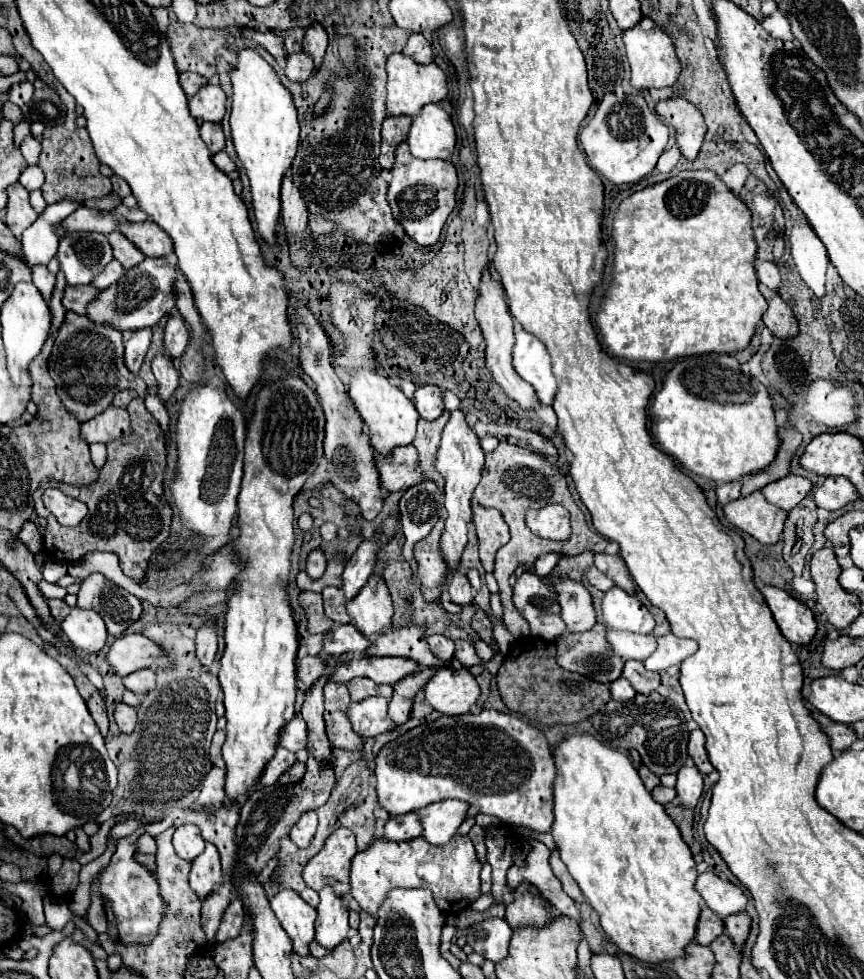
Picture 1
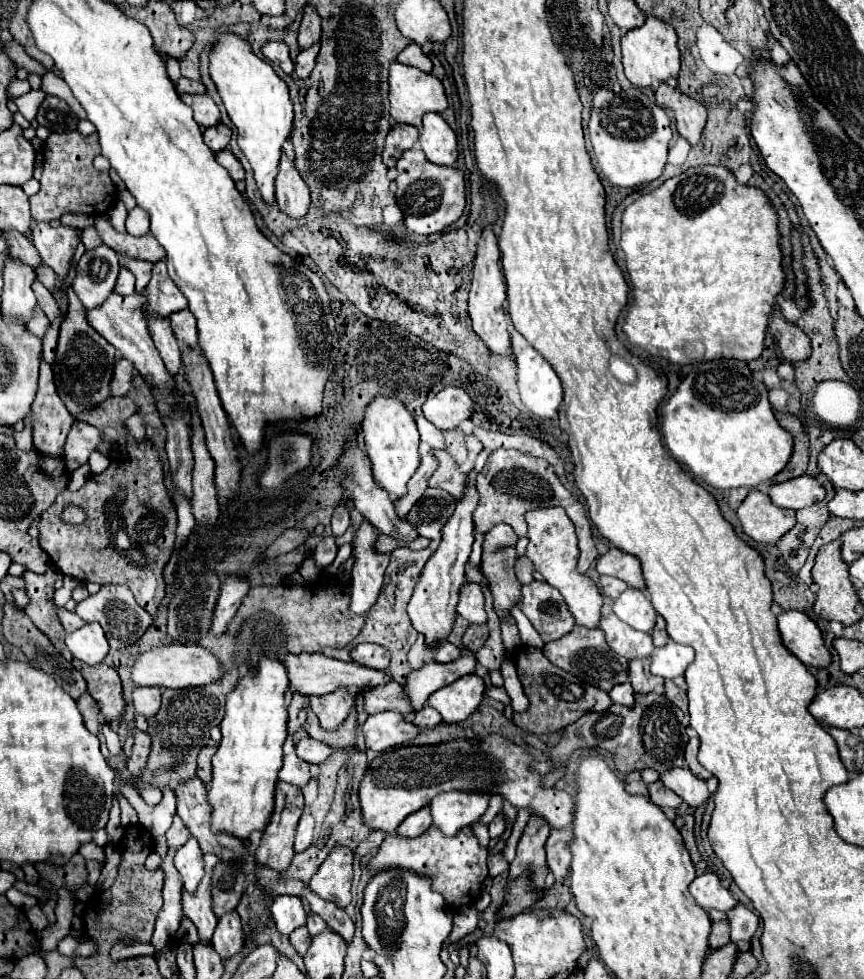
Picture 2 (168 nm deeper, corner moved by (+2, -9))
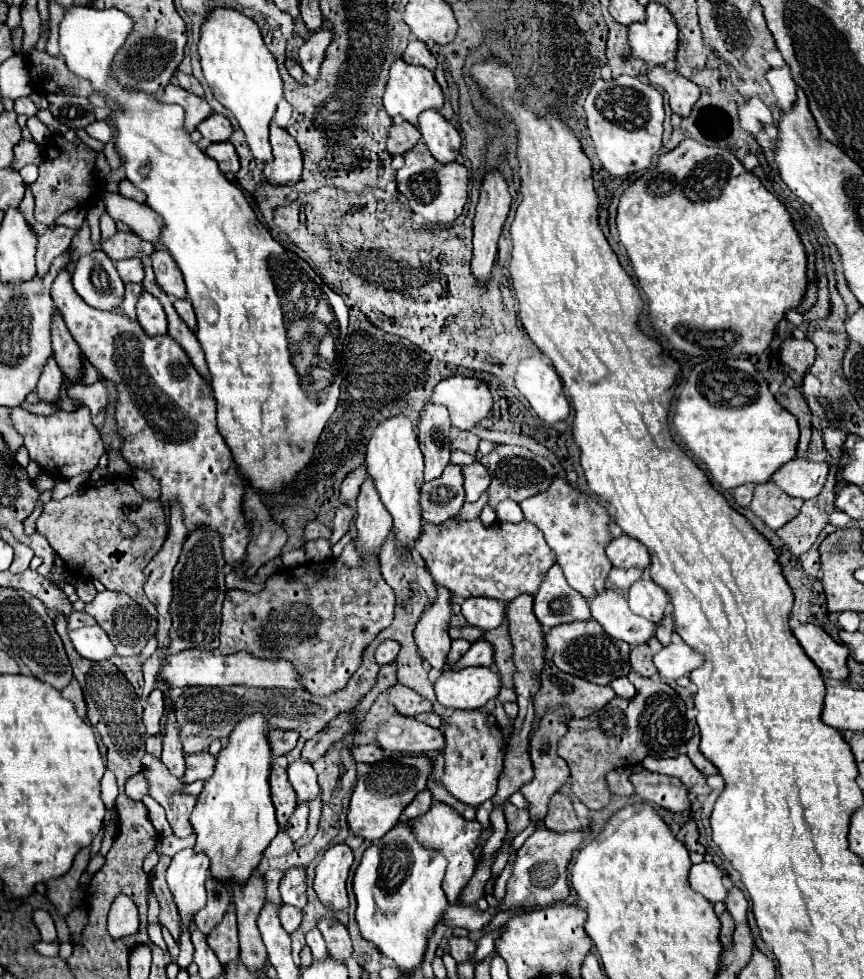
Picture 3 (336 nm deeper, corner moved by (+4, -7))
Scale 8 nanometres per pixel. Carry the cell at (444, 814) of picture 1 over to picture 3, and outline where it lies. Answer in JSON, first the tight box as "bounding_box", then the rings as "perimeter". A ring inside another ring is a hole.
{"bounding_box":[439,710,503,808],"perimeter":[[[455,710],[447,716],[445,740],[445,770],[439,778],[443,788],[473,808],[491,800],[497,790],[497,778],[503,770],[503,732],[497,726],[495,716],[481,710]]]}

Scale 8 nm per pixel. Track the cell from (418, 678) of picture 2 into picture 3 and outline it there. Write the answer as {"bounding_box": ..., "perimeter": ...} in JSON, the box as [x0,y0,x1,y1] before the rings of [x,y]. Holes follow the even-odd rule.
{"bounding_box":[443,638,493,672],"perimeter":[[[481,638],[479,642],[471,644],[471,648],[467,650],[467,654],[461,656],[455,664],[445,666],[443,672],[447,672],[447,670],[457,672],[457,670],[463,670],[463,668],[469,668],[469,666],[491,666],[491,664],[493,664],[493,650],[491,650],[491,646]]]}

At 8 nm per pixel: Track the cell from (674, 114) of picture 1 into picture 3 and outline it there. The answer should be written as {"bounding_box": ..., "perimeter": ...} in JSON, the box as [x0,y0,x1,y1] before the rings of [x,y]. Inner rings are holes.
{"bounding_box":[647,66,699,118],"perimeter":[[[665,66],[649,70],[647,76],[653,86],[663,88],[669,94],[669,104],[673,114],[679,114],[683,118],[691,114],[693,104],[699,100],[699,88],[691,80],[683,78],[675,70],[667,70]]]}

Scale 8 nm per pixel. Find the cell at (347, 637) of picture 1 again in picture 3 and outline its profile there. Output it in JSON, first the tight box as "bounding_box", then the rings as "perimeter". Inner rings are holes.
{"bounding_box":[375,640,399,666],"perimeter":[[[385,640],[385,642],[381,642],[381,644],[377,646],[377,650],[375,650],[375,662],[377,662],[379,666],[391,664],[391,662],[395,660],[397,652],[399,652],[399,644],[397,644],[395,640]]]}

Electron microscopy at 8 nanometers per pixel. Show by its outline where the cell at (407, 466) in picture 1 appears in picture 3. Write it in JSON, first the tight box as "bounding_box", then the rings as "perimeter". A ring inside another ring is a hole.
{"bounding_box":[461,462,491,502],"perimeter":[[[473,462],[469,466],[461,466],[461,474],[463,474],[465,502],[477,502],[479,496],[487,490],[491,476],[487,476],[487,470],[479,462]]]}

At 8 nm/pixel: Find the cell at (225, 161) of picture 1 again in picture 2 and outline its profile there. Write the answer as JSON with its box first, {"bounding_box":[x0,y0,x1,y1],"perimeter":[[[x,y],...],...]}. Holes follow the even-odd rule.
{"bounding_box":[215,148,245,182],"perimeter":[[[225,148],[225,150],[217,152],[217,154],[215,154],[215,158],[217,158],[217,162],[219,162],[223,168],[227,168],[227,170],[229,170],[229,174],[231,174],[231,178],[233,178],[235,182],[239,182],[239,180],[243,180],[243,178],[245,178],[245,170],[243,170],[241,162],[233,156],[233,152],[231,152],[229,148]]]}

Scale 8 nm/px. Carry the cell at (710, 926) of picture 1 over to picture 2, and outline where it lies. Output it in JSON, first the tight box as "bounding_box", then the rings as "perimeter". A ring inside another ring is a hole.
{"bounding_box":[709,910,729,950],"perimeter":[[[711,910],[709,916],[713,922],[711,934],[709,934],[709,944],[711,944],[711,950],[717,950],[729,942],[729,922],[727,922],[727,916],[717,910]]]}

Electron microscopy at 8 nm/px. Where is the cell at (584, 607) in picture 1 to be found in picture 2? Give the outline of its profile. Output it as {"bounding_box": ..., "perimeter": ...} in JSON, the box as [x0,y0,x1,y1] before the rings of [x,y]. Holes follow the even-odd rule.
{"bounding_box":[525,508,603,628],"perimeter":[[[561,508],[531,510],[525,514],[525,520],[529,526],[529,546],[527,546],[525,556],[533,562],[535,570],[541,572],[541,576],[563,594],[569,610],[575,616],[577,626],[595,628],[599,624],[599,618],[601,618],[603,594],[599,592],[597,584],[589,576],[585,576],[577,570],[579,546],[577,546],[573,522],[569,520],[565,510],[561,510]]]}

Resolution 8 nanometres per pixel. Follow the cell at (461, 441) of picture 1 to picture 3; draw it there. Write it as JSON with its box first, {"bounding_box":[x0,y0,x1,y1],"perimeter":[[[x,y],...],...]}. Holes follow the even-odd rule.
{"bounding_box":[413,586,451,670],"perimeter":[[[437,586],[435,600],[423,610],[413,630],[421,656],[435,670],[441,670],[445,666],[445,656],[451,646],[451,638],[447,634],[451,620],[451,600],[451,592],[445,586]]]}

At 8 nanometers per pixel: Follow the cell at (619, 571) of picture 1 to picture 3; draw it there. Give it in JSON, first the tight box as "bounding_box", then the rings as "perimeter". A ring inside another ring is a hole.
{"bounding_box":[607,536,649,570],"perimeter":[[[619,536],[607,544],[607,558],[615,568],[639,568],[645,570],[649,566],[649,552],[637,540],[629,536]]]}

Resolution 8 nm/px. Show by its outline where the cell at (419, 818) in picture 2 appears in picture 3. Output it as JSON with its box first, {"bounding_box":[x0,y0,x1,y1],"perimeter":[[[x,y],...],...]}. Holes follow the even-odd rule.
{"bounding_box":[403,790,433,820],"perimeter":[[[423,790],[423,792],[419,792],[419,798],[415,798],[415,800],[403,810],[403,816],[405,816],[407,820],[415,820],[415,818],[423,816],[423,814],[431,808],[431,804],[433,804],[431,792],[429,792],[429,790]]]}

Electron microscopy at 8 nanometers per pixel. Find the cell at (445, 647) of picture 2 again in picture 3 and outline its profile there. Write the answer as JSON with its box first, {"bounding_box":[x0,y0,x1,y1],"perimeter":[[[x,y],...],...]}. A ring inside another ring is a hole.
{"bounding_box":[447,640,471,664],"perimeter":[[[453,640],[451,642],[451,652],[447,654],[447,664],[455,664],[455,660],[459,660],[459,656],[463,656],[469,646],[471,644],[467,640]]]}

